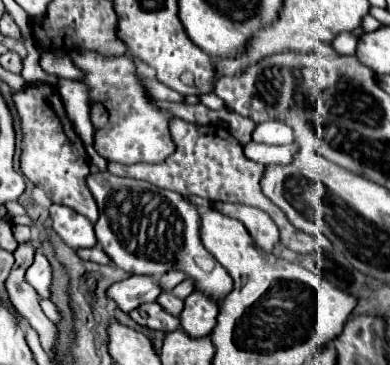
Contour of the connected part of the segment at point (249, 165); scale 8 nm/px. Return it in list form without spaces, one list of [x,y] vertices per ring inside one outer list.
[[[173,119],[171,127],[173,127],[173,139],[177,143],[177,151],[169,155],[163,163],[157,163],[157,165],[137,163],[129,167],[119,165],[119,163],[109,163],[109,173],[119,175],[119,177],[133,177],[133,179],[149,181],[161,189],[169,189],[181,195],[199,195],[209,201],[227,201],[227,203],[241,203],[241,205],[257,207],[271,215],[271,219],[279,227],[281,243],[285,243],[285,247],[297,253],[313,253],[319,249],[319,243],[313,235],[295,229],[289,223],[289,219],[285,219],[285,213],[279,207],[273,207],[273,203],[269,203],[269,199],[263,195],[261,185],[259,185],[265,169],[261,169],[259,163],[249,161],[243,155],[241,143],[227,129],[213,127],[213,125],[193,125],[183,119]]]

